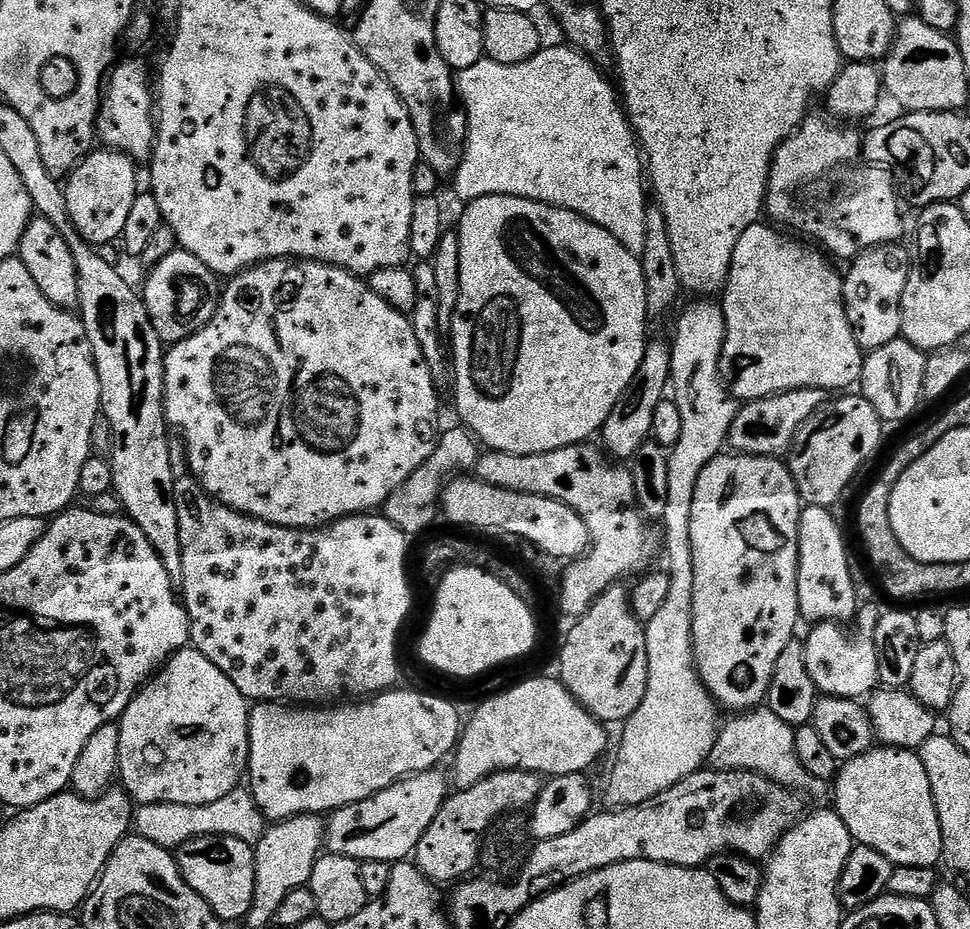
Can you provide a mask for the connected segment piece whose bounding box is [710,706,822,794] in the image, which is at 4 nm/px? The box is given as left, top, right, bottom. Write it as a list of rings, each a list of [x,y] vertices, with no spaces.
[[[761,706],[750,712],[733,715],[731,719],[732,721],[729,724],[727,721],[716,734],[710,757],[711,767],[715,771],[753,772],[801,794],[809,794],[808,792],[816,792],[822,788],[821,781],[815,780],[806,770],[806,766],[798,762],[796,729],[782,722],[778,714],[774,714],[766,706]]]

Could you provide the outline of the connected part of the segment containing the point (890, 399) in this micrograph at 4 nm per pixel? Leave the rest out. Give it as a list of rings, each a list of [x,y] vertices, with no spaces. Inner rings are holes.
[[[903,338],[886,342],[886,346],[875,348],[865,355],[858,388],[870,406],[874,406],[885,425],[900,424],[903,420],[910,419],[915,414],[916,407],[922,404],[927,361],[928,356],[921,348]]]

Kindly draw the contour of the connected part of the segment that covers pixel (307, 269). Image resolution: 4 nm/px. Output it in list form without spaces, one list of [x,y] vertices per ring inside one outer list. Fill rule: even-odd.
[[[292,258],[267,260],[265,264],[257,264],[256,267],[231,277],[223,285],[220,305],[216,308],[216,313],[210,318],[208,325],[202,330],[198,330],[193,336],[188,336],[185,340],[179,340],[178,343],[171,345],[164,357],[164,416],[175,431],[177,428],[184,435],[182,443],[186,449],[187,471],[201,484],[204,491],[220,504],[233,508],[243,516],[253,516],[256,520],[283,528],[325,528],[326,525],[333,524],[335,520],[340,520],[344,516],[372,514],[383,506],[388,495],[394,490],[398,490],[398,486],[402,486],[402,482],[406,482],[406,478],[410,478],[410,474],[414,474],[414,470],[418,470],[418,466],[425,464],[430,458],[430,454],[434,454],[438,439],[436,427],[440,424],[440,400],[436,397],[436,388],[438,388],[437,381],[432,378],[430,366],[422,354],[422,346],[418,346],[418,338],[414,335],[411,319],[405,313],[394,310],[382,298],[378,298],[378,294],[374,294],[374,290],[370,290],[367,279],[355,276],[354,273],[333,264],[320,264],[317,260],[295,260]]]

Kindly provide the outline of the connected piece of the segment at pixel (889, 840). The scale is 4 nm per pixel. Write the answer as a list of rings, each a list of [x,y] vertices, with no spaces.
[[[873,746],[868,752],[853,760],[843,761],[836,773],[836,804],[834,810],[846,822],[846,830],[850,830],[856,844],[870,846],[870,850],[878,850],[878,854],[886,854],[893,866],[913,868],[926,866],[936,868],[943,861],[942,826],[938,822],[938,810],[932,793],[932,783],[926,774],[926,766],[922,766],[919,755],[907,748],[889,748]]]

